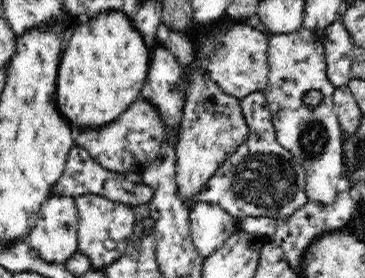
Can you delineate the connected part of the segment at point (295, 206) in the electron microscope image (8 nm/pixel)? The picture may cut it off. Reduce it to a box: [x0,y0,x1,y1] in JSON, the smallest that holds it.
[195,91,308,219]

